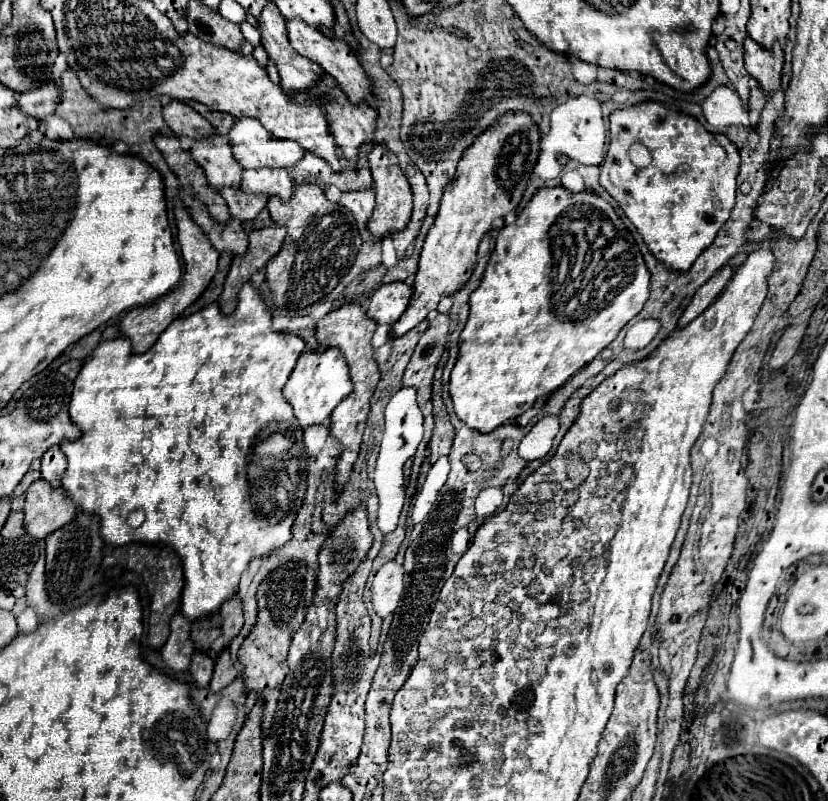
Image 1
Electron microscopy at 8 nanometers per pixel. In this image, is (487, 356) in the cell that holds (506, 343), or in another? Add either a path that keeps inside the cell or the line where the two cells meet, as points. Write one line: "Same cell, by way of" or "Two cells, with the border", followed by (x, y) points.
Same cell, by way of (497, 346)

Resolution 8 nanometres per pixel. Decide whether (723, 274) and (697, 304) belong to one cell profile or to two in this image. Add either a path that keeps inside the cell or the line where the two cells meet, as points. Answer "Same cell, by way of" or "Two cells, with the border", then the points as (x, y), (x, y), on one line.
Same cell, by way of (711, 291)

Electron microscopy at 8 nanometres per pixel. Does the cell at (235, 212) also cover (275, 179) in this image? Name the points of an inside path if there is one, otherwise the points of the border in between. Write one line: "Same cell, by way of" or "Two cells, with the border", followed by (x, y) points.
Two cells, with the border (240, 189), (247, 195), (261, 194), (269, 197)

